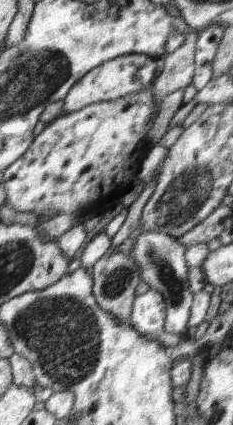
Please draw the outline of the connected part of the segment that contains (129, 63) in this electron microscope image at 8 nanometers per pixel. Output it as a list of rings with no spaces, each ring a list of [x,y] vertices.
[[[126,54],[110,59],[109,62],[104,62],[102,66],[90,70],[76,86],[73,86],[69,95],[66,95],[63,100],[63,113],[78,111],[96,102],[116,100],[136,91],[150,90],[153,87],[154,77],[156,77],[156,63],[154,63],[154,56],[152,55]]]

